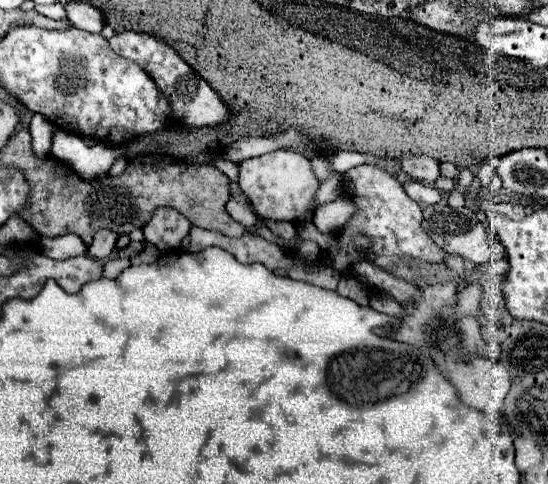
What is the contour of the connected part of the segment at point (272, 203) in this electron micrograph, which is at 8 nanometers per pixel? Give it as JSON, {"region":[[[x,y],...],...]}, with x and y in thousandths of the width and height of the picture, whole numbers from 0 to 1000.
{"region":[[[504,310],[460,331],[445,331],[434,339],[434,380],[442,397],[453,405],[464,438],[478,450],[496,455],[526,455],[544,459],[558,446],[562,430],[573,417],[584,372],[569,351],[569,339],[558,322],[529,310]]]}

